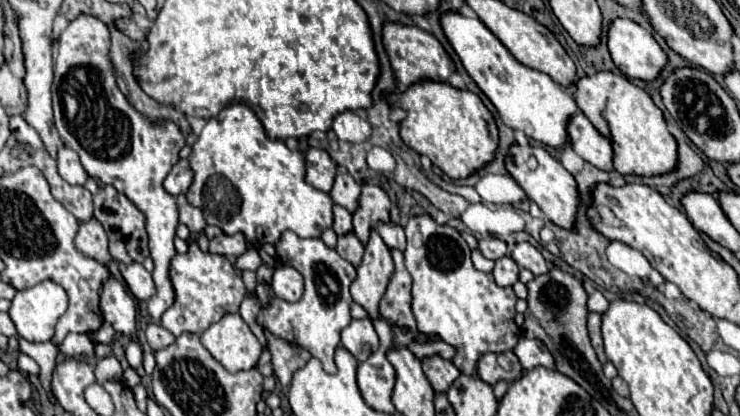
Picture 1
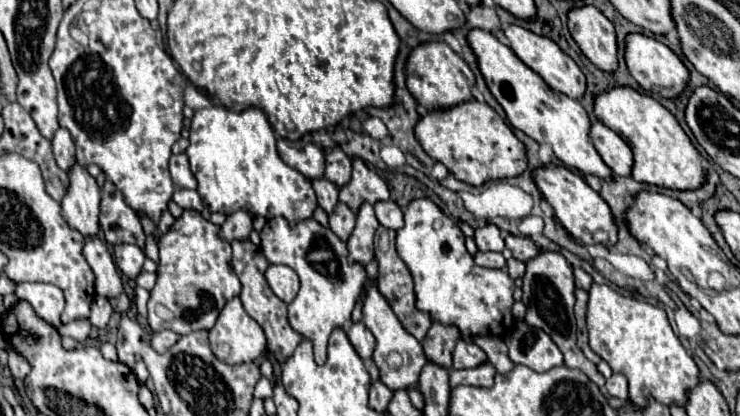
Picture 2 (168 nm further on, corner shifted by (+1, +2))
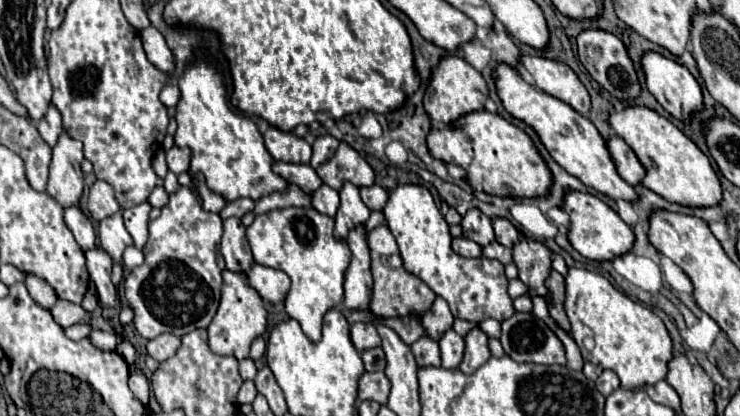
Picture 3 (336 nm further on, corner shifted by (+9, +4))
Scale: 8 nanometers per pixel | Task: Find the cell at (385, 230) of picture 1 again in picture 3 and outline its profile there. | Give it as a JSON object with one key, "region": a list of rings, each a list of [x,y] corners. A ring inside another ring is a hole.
{"region":[[[374,183],[372,187],[360,187],[360,195],[370,211],[382,211],[382,205],[386,205],[388,191],[384,191],[380,185]]]}

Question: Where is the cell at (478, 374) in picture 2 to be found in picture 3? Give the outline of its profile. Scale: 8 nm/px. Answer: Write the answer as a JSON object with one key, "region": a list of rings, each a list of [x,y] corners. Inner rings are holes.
{"region":[[[474,327],[466,333],[466,351],[464,351],[464,361],[460,369],[464,373],[474,373],[474,369],[482,367],[490,359],[490,349],[488,349],[488,337],[480,327]]]}

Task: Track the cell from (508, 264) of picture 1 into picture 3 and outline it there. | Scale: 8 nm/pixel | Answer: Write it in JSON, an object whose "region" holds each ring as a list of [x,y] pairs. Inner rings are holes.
{"region":[[[454,237],[452,239],[452,249],[462,255],[462,257],[480,257],[482,255],[482,249],[478,243],[466,239],[466,237]]]}

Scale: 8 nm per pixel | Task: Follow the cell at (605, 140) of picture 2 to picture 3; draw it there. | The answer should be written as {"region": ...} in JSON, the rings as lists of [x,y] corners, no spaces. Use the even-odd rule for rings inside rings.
{"region":[[[612,137],[608,141],[608,149],[614,157],[614,163],[618,165],[620,177],[630,185],[640,185],[646,175],[646,169],[638,161],[636,153],[626,145],[626,141],[622,137]]]}

